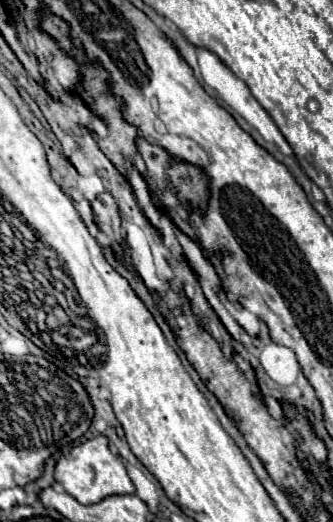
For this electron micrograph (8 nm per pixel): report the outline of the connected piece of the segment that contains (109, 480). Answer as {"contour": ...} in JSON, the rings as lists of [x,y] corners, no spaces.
{"contour":[[[105,435],[89,439],[73,447],[69,453],[65,453],[55,465],[55,479],[59,485],[63,485],[63,489],[69,495],[73,495],[83,505],[99,503],[109,495],[133,495],[135,493],[135,485],[125,469],[123,459],[109,449],[109,439]]]}

